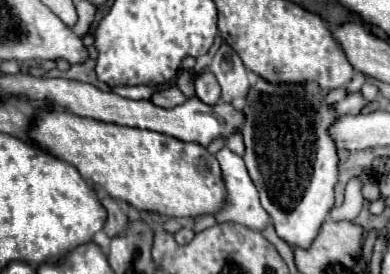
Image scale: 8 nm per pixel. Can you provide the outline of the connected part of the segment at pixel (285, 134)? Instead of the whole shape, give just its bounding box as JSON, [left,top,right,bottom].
[242,77,338,249]

